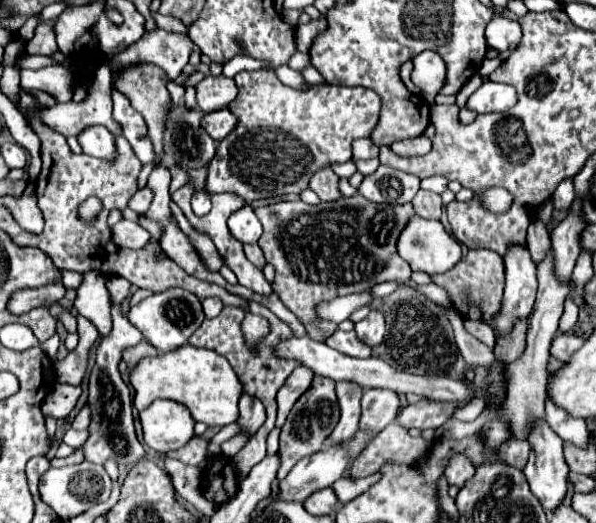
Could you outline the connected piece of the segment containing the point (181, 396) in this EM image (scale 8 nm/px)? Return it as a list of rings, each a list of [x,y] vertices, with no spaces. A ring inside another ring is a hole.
[[[190,344],[180,346],[178,350],[166,352],[166,354],[158,354],[158,356],[150,356],[150,358],[142,358],[142,362],[138,362],[132,370],[130,370],[130,384],[136,390],[136,398],[134,404],[138,410],[148,408],[156,398],[166,398],[166,400],[174,400],[184,404],[192,418],[196,422],[204,422],[206,426],[226,426],[236,422],[238,418],[238,400],[242,396],[242,386],[232,370],[232,366],[228,364],[226,358],[222,358],[220,354],[216,354],[214,350],[206,350],[206,348],[194,348]]]

